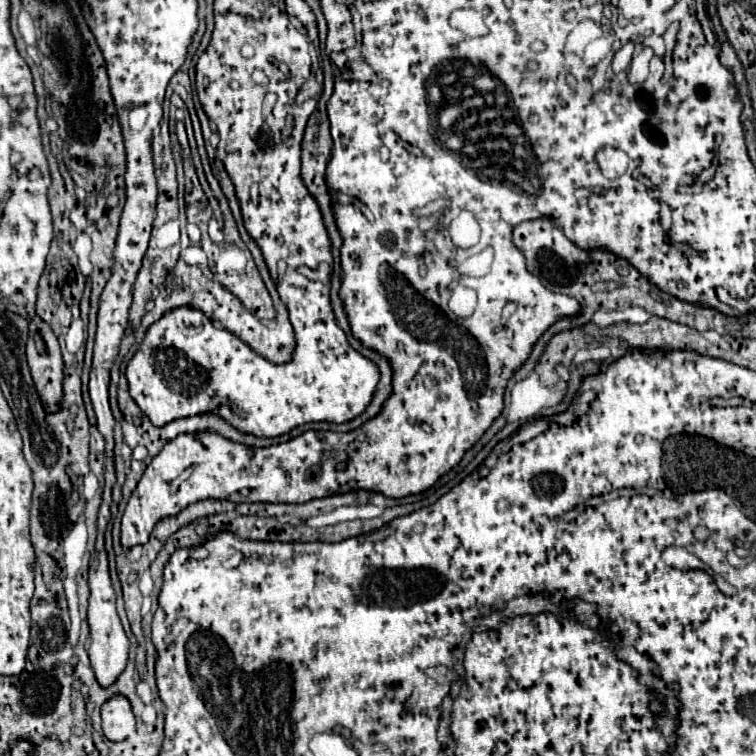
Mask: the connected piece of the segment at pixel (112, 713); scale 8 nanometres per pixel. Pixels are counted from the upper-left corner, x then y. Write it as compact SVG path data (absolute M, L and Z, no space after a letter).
M111 698L101 708L103 732L107 740L125 740L135 732L135 716L127 698Z

